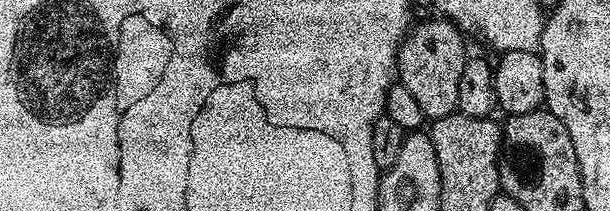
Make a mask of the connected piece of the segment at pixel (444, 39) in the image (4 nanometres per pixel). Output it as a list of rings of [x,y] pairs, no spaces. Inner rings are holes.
[[[433,18],[419,27],[418,24],[411,26],[398,49],[397,73],[397,78],[412,92],[412,97],[416,97],[423,116],[430,121],[458,111],[460,73],[464,73],[468,58],[463,31],[448,19]]]

